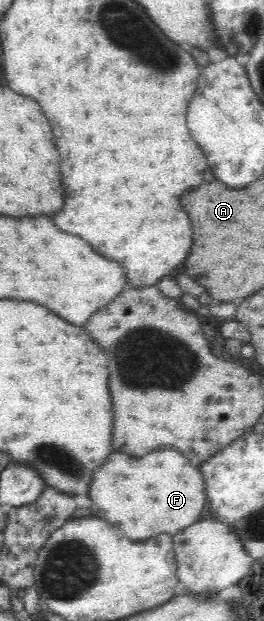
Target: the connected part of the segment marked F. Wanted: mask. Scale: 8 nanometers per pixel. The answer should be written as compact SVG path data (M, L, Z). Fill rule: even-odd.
M172 447L156 448L154 452L150 452L142 458L128 456L122 452L112 452L100 468L93 470L91 477L88 494L92 500L92 516L98 516L98 518L118 526L122 530L122 534L128 536L130 540L144 540L144 538L156 536L160 532L168 532L174 536L182 528L186 528L204 517L206 488L202 474L200 474L200 470L190 466L188 460Z

